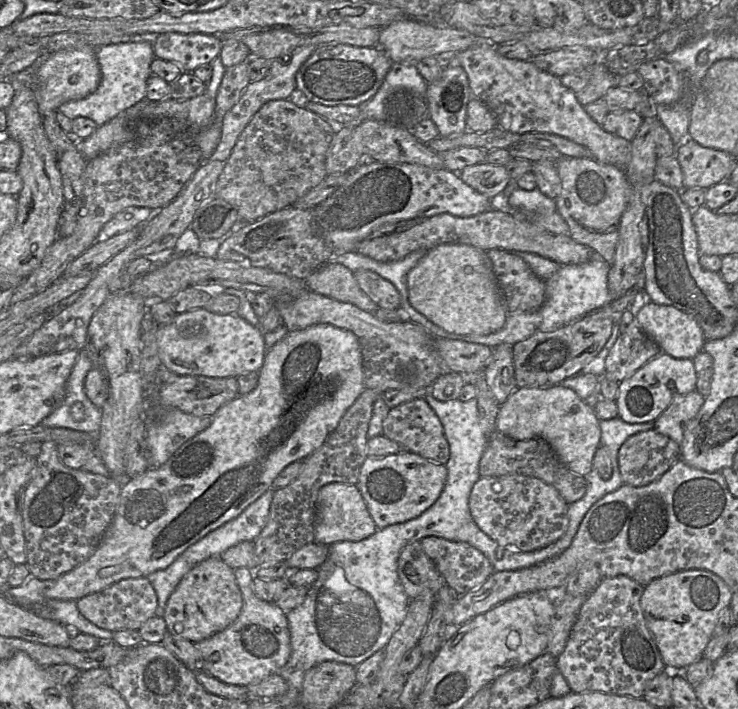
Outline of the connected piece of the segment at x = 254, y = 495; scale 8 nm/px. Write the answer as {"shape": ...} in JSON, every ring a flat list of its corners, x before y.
{"shape":[[317,324,299,331,288,332,284,338,270,348,259,370,259,381,254,390,245,395,237,395,223,405,212,416,211,425,182,445,169,460,160,467,151,467,145,473,126,478,120,494,120,500,112,522,105,532,94,553,71,571,54,581,48,581,44,596,49,599,79,600,89,594,99,592,110,585,129,578,147,577,149,574,167,568,188,547,205,537,211,531,240,515,250,504,256,501,267,490,272,488,273,481,289,464,303,460,317,450,328,435,337,427,345,412,354,404,365,389,362,369,362,352,357,336,349,331,330,324]]}

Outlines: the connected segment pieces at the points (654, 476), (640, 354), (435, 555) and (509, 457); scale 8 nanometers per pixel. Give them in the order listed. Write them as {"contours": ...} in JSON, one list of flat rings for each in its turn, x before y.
{"contours":[[[655,429,630,436,618,452,623,483,635,487,657,480,680,459,679,444]],[[635,322,620,333,610,349,604,374,620,383,661,352,659,345]],[[435,536,424,537,420,542,444,583,458,596,477,588,495,572,489,559,468,543]],[[499,431,490,434,479,465,482,477,523,475,542,480,554,487,565,502,570,505,580,500,587,491,587,482,581,475,571,472,557,457,549,443,540,438,515,440]]]}

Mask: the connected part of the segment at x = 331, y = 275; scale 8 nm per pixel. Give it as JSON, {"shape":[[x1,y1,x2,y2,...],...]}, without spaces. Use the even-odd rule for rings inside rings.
{"shape":[[333,260,315,270,305,281,307,288,312,292,354,304,358,308,371,313,379,308,361,290,354,273]]}

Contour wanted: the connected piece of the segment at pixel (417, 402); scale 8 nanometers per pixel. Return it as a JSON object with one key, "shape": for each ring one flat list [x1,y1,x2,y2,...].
{"shape":[[417,398,390,409,383,421,382,434,410,451,435,463,445,465,450,456,449,443,435,411,424,398]]}

